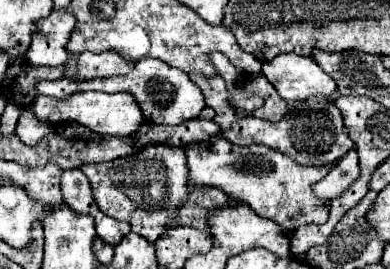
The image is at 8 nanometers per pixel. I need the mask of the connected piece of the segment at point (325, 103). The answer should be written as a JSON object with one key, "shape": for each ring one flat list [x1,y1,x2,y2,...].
{"shape":[[197,73,189,77,201,89,207,107,215,109,213,121,221,129,219,135,231,141,233,145,269,145,301,165,327,165,341,159,349,149,355,147,349,133,345,133,343,117,339,109,333,105,333,97,307,97,305,101,291,105,289,113,283,119,271,123,255,117,237,117,233,105,229,105,229,93,225,91,223,77,207,79]]}

